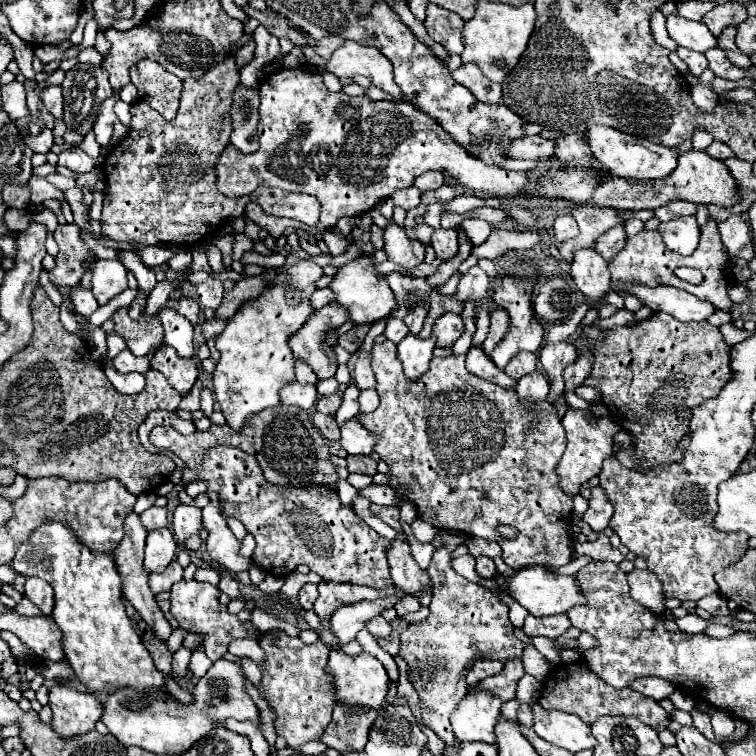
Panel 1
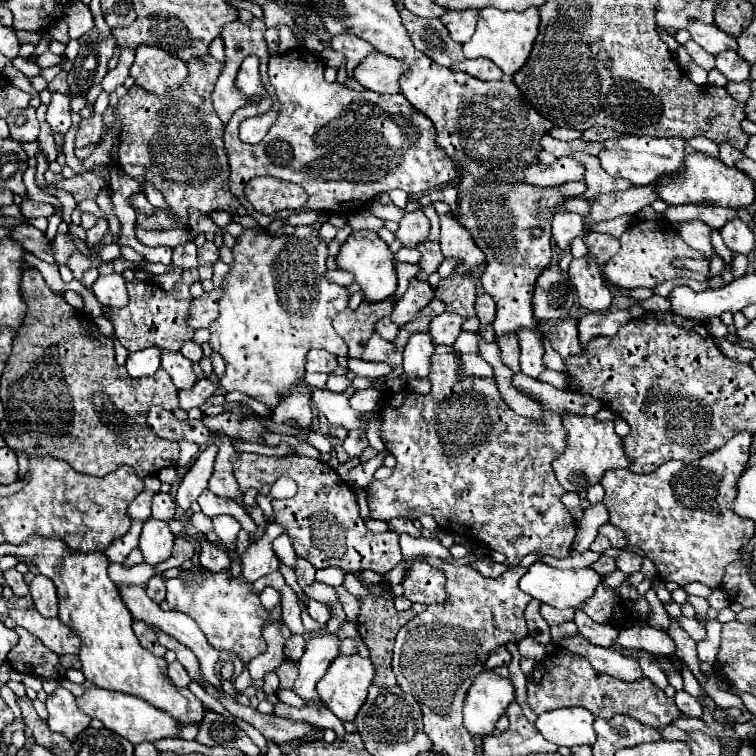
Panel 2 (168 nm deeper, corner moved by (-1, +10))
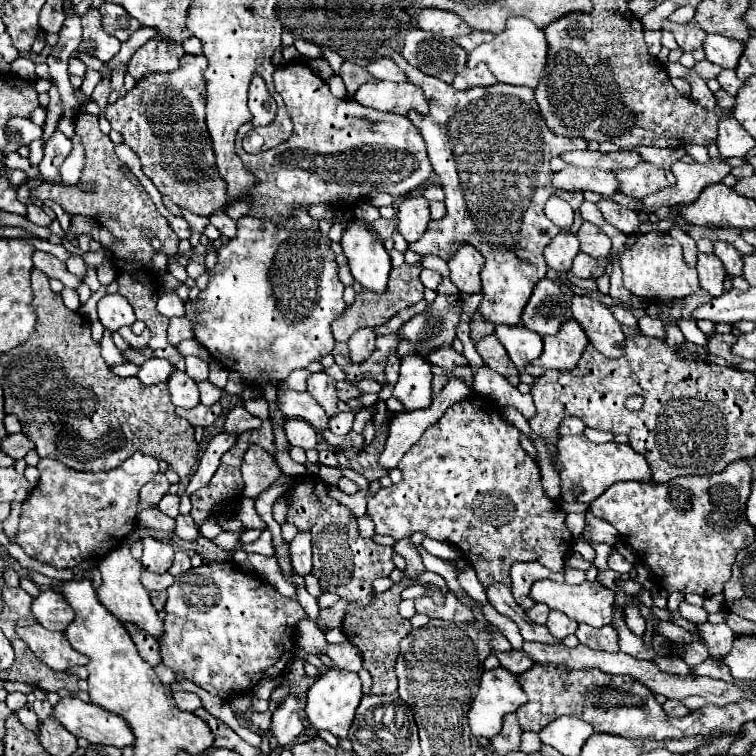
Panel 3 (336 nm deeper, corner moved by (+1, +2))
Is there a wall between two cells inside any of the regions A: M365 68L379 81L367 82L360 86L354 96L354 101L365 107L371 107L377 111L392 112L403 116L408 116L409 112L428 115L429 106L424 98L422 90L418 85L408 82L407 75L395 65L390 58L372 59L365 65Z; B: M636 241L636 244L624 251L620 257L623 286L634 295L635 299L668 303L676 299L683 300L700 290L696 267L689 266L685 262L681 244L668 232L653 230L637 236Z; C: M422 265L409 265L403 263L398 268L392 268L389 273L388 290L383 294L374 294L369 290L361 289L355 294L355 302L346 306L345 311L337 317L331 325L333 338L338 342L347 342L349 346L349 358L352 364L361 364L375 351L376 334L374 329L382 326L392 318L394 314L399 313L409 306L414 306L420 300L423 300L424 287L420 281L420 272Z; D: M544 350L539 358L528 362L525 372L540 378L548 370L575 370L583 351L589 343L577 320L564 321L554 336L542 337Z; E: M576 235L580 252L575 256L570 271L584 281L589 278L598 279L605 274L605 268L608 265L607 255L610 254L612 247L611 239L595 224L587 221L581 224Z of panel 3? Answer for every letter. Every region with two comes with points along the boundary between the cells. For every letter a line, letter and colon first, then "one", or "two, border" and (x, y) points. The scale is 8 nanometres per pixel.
A: two, border (379, 80), (393, 82), (407, 81)
B: one
C: two, border (374, 328), (361, 327), (357, 329), (348, 338), (348, 342)
D: one
E: two, border (580, 252), (583, 251), (593, 257), (606, 257)

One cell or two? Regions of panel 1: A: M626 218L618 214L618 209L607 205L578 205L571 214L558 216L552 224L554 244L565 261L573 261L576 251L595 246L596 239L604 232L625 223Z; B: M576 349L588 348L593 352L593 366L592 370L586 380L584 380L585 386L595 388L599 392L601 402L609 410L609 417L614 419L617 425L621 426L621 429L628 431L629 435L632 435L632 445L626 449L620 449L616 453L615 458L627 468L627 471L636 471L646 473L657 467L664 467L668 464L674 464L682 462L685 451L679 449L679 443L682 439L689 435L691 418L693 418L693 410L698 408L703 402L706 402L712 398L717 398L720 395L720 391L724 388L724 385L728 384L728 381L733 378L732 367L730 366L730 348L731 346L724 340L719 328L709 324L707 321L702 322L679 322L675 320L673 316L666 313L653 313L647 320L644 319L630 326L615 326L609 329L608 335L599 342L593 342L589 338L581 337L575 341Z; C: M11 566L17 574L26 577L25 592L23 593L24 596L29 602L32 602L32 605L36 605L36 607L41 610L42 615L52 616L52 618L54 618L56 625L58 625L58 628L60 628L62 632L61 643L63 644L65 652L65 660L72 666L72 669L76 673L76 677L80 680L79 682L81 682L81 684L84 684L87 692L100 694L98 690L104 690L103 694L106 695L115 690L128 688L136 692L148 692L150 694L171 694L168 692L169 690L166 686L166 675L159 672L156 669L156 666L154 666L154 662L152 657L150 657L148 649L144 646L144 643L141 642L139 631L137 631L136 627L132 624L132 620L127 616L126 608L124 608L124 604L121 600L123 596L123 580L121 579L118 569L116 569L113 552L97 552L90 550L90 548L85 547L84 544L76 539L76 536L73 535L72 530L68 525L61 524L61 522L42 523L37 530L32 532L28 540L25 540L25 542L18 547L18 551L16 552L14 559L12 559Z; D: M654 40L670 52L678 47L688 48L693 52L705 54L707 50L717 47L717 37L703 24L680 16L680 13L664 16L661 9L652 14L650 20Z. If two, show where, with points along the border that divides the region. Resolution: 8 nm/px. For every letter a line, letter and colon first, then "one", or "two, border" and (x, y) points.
A: two, border (571, 214), (576, 222), (578, 232), (573, 237), (557, 244)
B: one
C: two, border (26, 577), (34, 575), (42, 578), (52, 588), (54, 604), (51, 615)
D: two, border (667, 17), (665, 20), (667, 33), (679, 46)

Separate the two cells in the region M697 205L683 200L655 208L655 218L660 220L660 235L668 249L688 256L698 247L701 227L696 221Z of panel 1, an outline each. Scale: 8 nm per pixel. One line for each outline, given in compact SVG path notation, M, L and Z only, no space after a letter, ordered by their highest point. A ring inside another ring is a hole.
M683 200L668 203L666 206L653 210L655 218L660 220L661 223L667 223L683 216L695 216L696 211L696 204L688 203Z
M683 216L659 225L660 235L668 249L688 256L698 247L701 227L695 216Z

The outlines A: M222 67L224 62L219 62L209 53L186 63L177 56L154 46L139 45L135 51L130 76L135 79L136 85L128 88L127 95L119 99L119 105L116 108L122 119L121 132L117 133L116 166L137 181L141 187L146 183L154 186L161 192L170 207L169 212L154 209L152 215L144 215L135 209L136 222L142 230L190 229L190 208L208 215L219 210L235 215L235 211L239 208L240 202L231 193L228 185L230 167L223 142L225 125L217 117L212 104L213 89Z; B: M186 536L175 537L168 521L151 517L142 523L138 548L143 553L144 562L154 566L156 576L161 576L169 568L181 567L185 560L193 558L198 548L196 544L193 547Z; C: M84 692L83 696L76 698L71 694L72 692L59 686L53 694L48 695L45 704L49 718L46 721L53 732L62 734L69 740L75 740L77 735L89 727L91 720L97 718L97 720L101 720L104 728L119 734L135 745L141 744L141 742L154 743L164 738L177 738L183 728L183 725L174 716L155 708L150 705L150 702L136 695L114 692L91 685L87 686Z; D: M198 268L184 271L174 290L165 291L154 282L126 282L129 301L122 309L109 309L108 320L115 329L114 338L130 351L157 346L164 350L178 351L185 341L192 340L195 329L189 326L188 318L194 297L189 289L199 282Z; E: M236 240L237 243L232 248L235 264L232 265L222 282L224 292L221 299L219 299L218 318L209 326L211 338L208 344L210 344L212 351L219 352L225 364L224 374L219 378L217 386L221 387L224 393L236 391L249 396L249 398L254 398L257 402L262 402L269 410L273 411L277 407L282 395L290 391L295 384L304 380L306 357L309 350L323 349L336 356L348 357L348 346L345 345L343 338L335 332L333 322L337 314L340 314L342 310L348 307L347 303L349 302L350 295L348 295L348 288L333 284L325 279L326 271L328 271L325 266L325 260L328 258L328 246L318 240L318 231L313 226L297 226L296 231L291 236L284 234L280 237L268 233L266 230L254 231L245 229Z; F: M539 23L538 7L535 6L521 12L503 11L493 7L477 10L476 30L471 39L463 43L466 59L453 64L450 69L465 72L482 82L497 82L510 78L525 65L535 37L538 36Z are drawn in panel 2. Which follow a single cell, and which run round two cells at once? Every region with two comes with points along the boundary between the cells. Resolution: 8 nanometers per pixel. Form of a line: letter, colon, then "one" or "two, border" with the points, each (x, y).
A: two, border (187, 63), (187, 75), (184, 80), (176, 90), (161, 98), (136, 85)
B: two, border (176, 537), (170, 555), (164, 561), (153, 565)
C: two, border (77, 698), (77, 706), (92, 718)
D: one
E: one
F: two, border (466, 59), (479, 56), (487, 57), (505, 77)

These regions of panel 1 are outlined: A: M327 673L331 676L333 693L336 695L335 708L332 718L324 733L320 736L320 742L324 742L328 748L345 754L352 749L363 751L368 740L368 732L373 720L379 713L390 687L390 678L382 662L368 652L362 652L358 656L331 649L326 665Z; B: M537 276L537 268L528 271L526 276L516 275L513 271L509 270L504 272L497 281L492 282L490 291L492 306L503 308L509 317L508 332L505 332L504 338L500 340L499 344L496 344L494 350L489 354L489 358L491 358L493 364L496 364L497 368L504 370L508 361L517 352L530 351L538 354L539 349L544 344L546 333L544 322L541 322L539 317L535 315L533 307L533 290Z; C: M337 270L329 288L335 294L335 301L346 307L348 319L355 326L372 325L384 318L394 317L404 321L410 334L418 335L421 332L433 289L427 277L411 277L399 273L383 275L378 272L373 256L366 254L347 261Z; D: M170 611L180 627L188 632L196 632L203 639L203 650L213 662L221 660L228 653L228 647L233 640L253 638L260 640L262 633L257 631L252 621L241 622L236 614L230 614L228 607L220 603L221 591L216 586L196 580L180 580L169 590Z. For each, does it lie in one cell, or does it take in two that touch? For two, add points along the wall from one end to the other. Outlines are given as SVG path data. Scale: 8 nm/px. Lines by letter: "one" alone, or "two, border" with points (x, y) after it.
A: two, border (337, 704), (340, 703), (348, 708), (355, 709), (378, 709)
B: one
C: two, border (385, 275), (384, 277), (396, 300), (396, 306), (392, 310), (391, 316)
D: one

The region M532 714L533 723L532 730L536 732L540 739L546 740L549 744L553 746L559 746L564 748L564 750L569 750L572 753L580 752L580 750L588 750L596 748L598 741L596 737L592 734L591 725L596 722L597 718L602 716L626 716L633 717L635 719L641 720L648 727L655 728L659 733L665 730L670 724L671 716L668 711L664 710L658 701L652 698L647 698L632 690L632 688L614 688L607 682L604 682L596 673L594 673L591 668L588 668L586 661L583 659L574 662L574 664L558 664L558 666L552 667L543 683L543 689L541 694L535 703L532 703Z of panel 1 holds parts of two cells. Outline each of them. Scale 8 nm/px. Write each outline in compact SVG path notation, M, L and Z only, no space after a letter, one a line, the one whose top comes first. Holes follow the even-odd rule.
M583 659L574 664L560 663L552 667L536 702L546 710L576 715L590 725L602 716L626 716L641 720L648 727L655 728L660 733L667 728L671 720L668 711L664 710L658 701L647 698L629 687L614 688L598 677L591 668L588 668Z
M537 702L532 703L532 730L540 739L572 753L596 748L598 741L592 734L591 725L566 712L546 710Z

